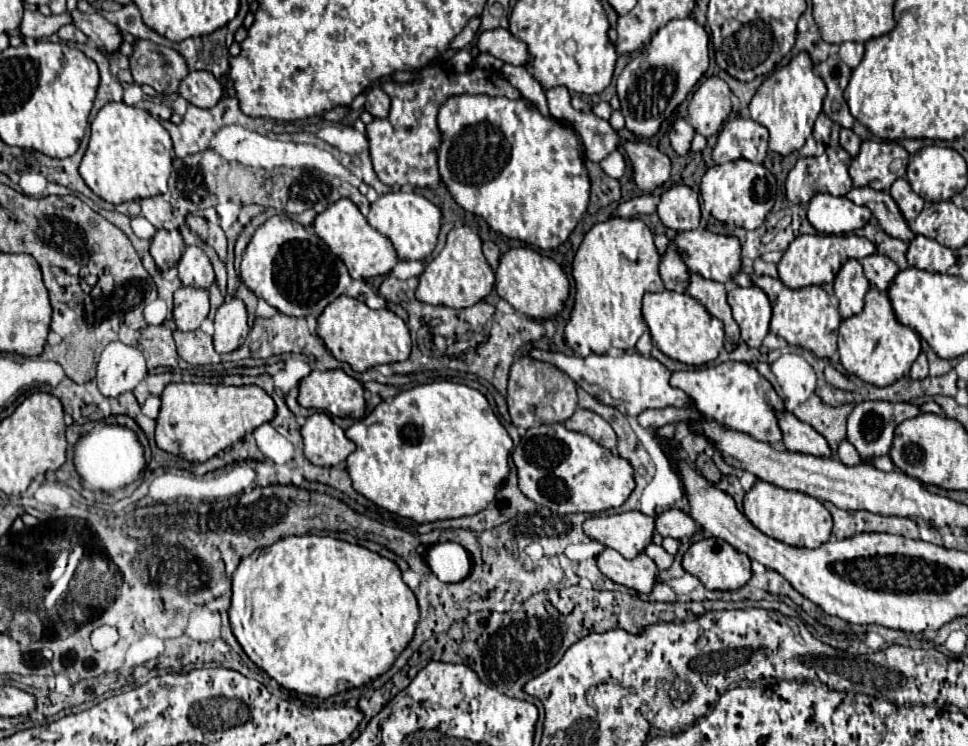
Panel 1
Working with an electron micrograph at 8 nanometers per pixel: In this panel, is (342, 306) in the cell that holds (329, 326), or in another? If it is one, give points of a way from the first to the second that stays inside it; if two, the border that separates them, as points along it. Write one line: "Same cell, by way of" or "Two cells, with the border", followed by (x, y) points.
Same cell, by way of (328, 325)

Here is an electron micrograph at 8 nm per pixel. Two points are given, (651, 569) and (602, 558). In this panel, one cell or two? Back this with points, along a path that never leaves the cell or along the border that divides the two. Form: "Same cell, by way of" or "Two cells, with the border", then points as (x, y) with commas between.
Same cell, by way of (651, 570), (623, 571)

